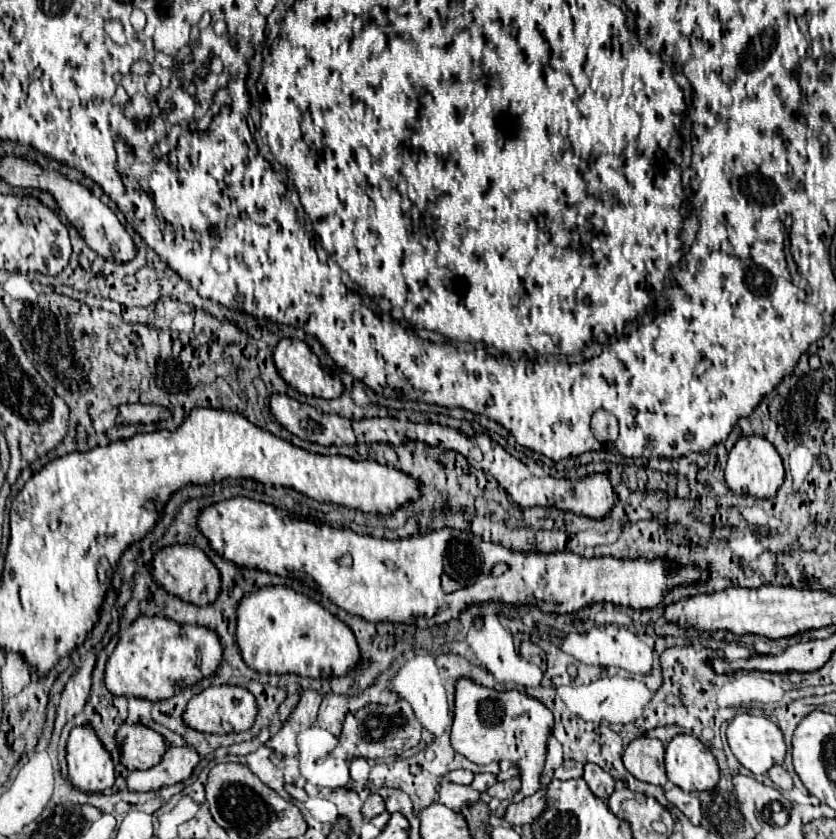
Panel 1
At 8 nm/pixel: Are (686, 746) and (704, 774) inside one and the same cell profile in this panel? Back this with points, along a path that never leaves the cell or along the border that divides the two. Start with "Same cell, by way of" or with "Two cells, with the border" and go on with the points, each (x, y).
Same cell, by way of (692, 763)

